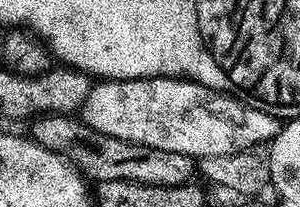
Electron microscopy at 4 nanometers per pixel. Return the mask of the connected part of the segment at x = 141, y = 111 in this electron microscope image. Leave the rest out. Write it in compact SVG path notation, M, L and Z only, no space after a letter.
M135 78L125 82L99 81L84 104L82 120L90 128L106 136L118 136L146 148L162 148L162 152L182 152L187 158L199 160L210 156L226 156L249 150L251 146L264 146L278 136L281 119L270 116L258 108L250 108L237 98L219 94L186 78Z

